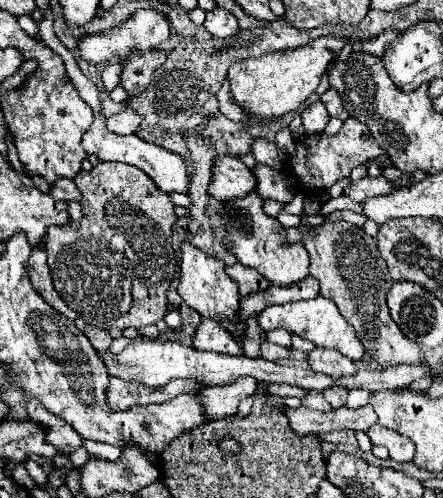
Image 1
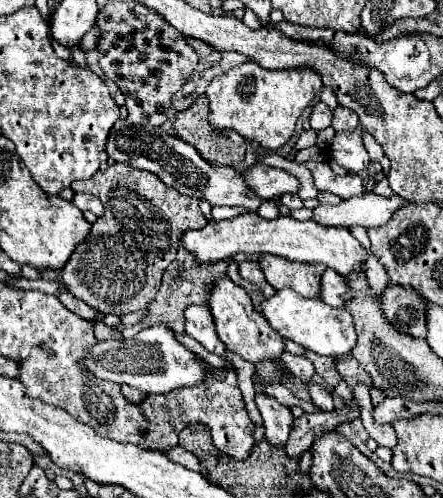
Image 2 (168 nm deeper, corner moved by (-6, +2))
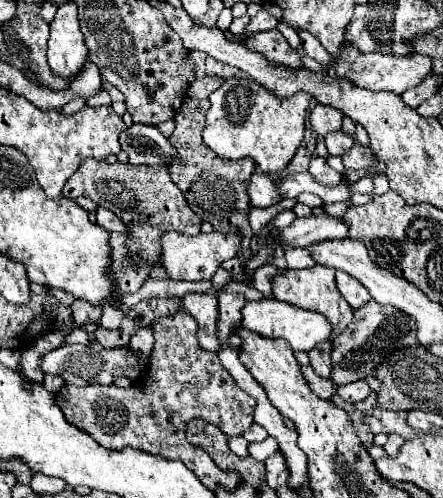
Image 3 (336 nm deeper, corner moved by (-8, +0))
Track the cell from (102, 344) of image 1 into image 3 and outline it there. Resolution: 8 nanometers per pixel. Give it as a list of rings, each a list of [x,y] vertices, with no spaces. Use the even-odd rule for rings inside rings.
[[[98,328],[96,330],[96,340],[106,346],[106,348],[116,348],[116,346],[126,346],[130,342],[130,336],[124,334],[122,330],[106,330]]]

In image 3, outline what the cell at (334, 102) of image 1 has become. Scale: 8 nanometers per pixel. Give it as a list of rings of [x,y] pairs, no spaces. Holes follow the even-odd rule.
[[[338,130],[338,132],[334,132],[334,134],[328,134],[328,136],[324,138],[324,142],[326,142],[326,146],[328,146],[328,154],[332,154],[332,156],[344,156],[344,154],[352,148],[354,138],[352,138],[350,134]]]

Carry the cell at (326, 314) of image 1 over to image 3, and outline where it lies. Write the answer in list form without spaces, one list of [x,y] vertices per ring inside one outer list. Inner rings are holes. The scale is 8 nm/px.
[[[276,298],[248,302],[242,308],[242,326],[268,338],[284,338],[292,346],[292,350],[304,350],[304,352],[310,352],[320,342],[328,342],[332,332],[332,324],[328,322],[328,318],[324,318],[324,314],[314,310],[304,310],[288,302],[280,302]]]

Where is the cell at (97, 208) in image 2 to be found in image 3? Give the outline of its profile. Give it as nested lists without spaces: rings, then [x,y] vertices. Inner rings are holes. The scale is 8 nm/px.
[[[102,206],[96,208],[96,222],[110,232],[126,232],[126,226],[120,224],[120,218],[116,218],[116,214],[112,214],[110,210],[104,210]]]

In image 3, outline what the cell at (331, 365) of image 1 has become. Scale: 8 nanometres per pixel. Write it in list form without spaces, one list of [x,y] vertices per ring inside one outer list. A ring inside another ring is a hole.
[[[388,434],[388,442],[383,446],[386,454],[388,454],[388,456],[394,456],[394,454],[400,450],[402,442],[404,442],[402,436],[398,436],[398,434]]]

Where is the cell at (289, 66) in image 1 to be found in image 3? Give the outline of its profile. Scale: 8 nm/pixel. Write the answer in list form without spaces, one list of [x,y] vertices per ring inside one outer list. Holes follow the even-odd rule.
[[[232,76],[210,94],[204,144],[220,158],[240,160],[250,156],[262,172],[284,170],[302,142],[310,100],[312,96],[304,92],[296,92],[290,98],[278,98],[266,86],[260,86],[246,76]]]

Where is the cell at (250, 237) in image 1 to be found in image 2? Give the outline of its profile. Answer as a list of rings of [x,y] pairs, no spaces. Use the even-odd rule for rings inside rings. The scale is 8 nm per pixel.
[[[266,254],[260,258],[262,272],[266,280],[276,288],[292,288],[304,298],[318,298],[320,278],[324,268],[320,264],[298,264],[286,258]]]

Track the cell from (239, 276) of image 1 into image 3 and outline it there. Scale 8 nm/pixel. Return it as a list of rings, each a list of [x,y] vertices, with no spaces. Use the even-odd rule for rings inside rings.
[[[266,264],[266,266],[260,266],[254,274],[252,274],[252,286],[262,292],[266,298],[270,296],[270,278],[276,274],[276,268]]]

